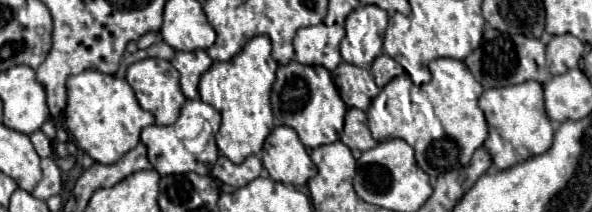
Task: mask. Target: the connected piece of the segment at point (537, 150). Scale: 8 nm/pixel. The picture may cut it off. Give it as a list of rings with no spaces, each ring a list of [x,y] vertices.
[[[525,82],[509,88],[489,88],[481,94],[479,108],[485,112],[489,124],[489,136],[485,140],[485,150],[493,156],[493,166],[497,170],[511,168],[531,156],[543,154],[553,142],[553,126],[543,108],[543,86],[539,82]]]

